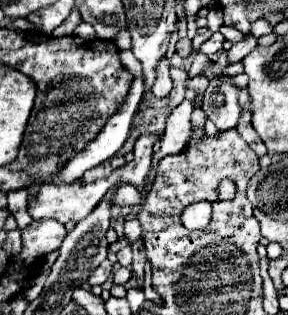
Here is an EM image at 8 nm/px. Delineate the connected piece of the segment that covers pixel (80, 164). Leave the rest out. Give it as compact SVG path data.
M136 78L132 82L132 90L128 92L128 98L124 100L124 106L120 106L120 110L106 122L104 130L100 130L100 134L92 142L88 142L86 150L78 152L72 158L52 182L74 182L86 170L110 160L124 146L128 138L132 118L142 100L142 92L144 92L144 82L142 78Z

